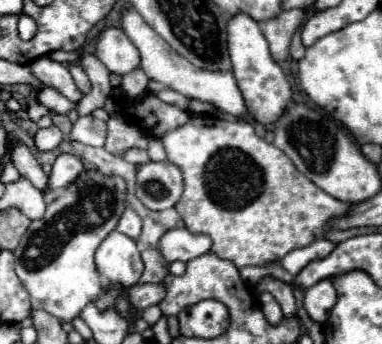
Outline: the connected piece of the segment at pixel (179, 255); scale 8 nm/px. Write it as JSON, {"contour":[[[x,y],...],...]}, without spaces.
{"contour":[[[175,228],[175,230],[165,232],[157,248],[161,248],[161,254],[169,262],[175,262],[175,260],[189,262],[209,252],[211,244],[213,244],[211,238],[205,234],[191,234],[187,228]]]}

